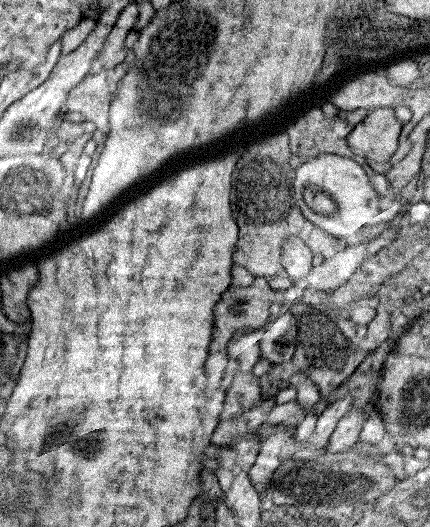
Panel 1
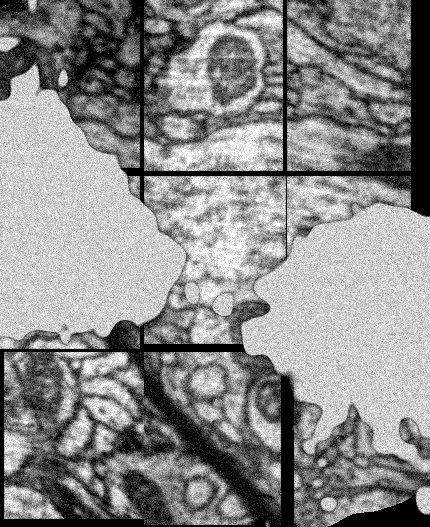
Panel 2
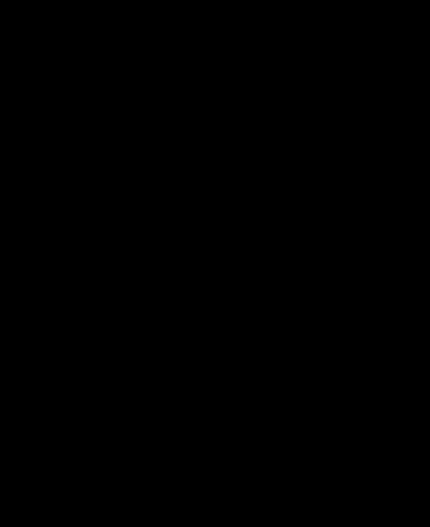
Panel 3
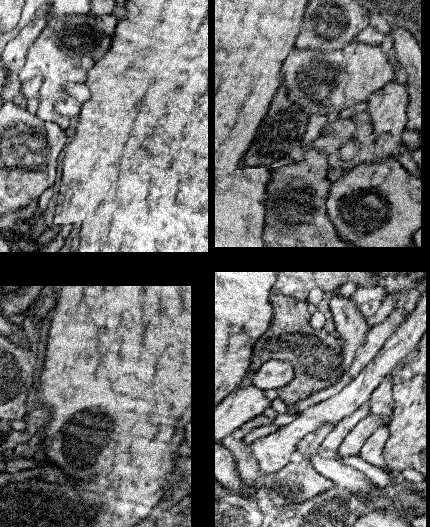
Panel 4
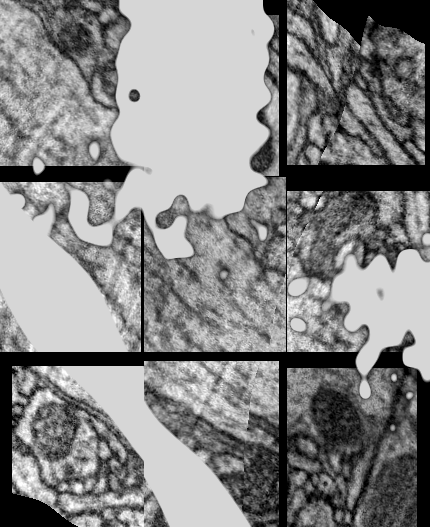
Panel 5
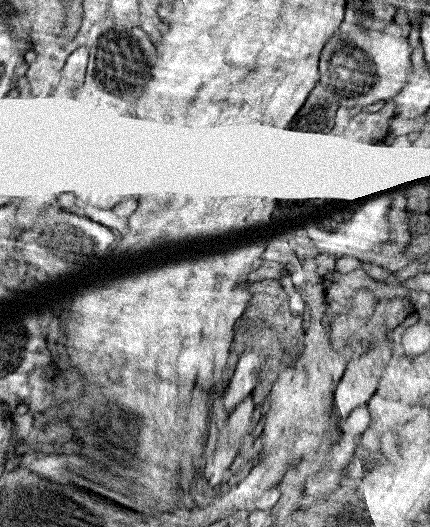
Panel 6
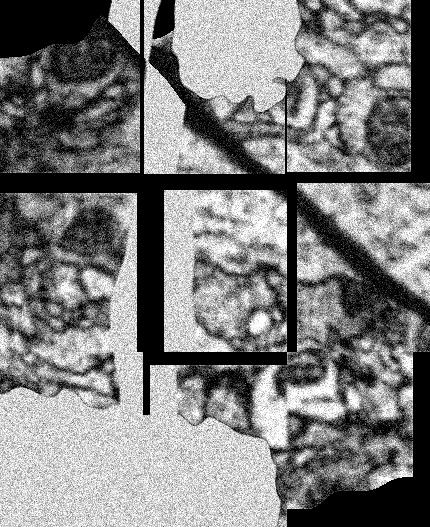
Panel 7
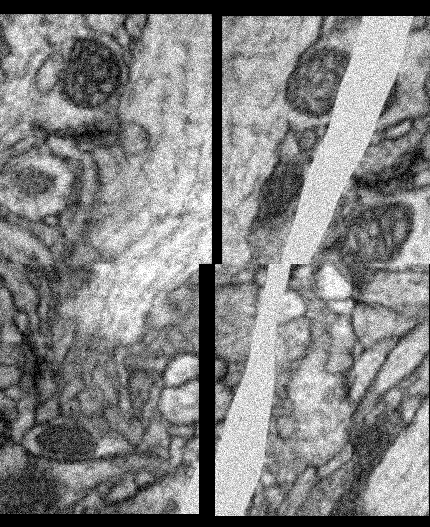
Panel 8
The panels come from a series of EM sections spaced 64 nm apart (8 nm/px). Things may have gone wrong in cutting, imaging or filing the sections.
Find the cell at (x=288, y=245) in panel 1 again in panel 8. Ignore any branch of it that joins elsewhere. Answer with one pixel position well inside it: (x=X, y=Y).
(x=322, y=414)

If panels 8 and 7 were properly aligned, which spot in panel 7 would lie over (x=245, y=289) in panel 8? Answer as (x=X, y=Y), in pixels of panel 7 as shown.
(x=266, y=295)

